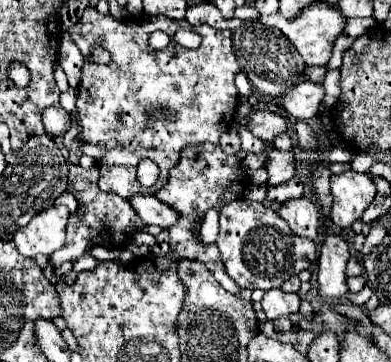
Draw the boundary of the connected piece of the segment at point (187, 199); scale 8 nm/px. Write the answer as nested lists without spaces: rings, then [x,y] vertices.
[[[200,143],[200,145],[186,147],[182,151],[182,155],[180,155],[178,165],[170,171],[168,183],[156,193],[156,197],[160,201],[168,203],[170,207],[174,207],[180,213],[178,223],[168,229],[168,233],[170,233],[170,247],[174,251],[180,251],[180,257],[184,257],[184,259],[202,261],[208,267],[208,271],[214,275],[214,279],[226,291],[236,293],[236,295],[240,293],[240,289],[236,287],[236,283],[232,283],[232,279],[228,279],[228,275],[224,271],[224,263],[220,259],[220,253],[216,251],[216,245],[202,245],[200,237],[194,235],[194,223],[198,219],[198,213],[206,213],[210,207],[216,207],[218,201],[224,197],[228,181],[232,181],[236,177],[238,163],[240,163],[240,159],[224,155],[224,151],[222,151],[220,145]]]

